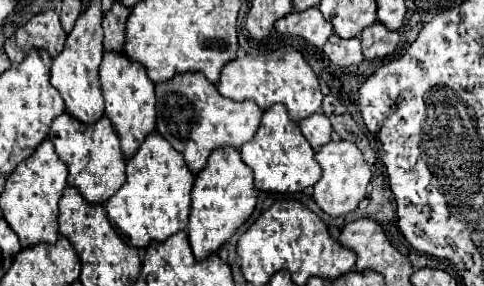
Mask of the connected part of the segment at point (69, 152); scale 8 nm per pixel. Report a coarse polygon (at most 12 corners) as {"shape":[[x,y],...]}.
{"shape":[[63,114],[49,140],[67,184],[103,204],[125,180],[107,116],[87,128]]}

